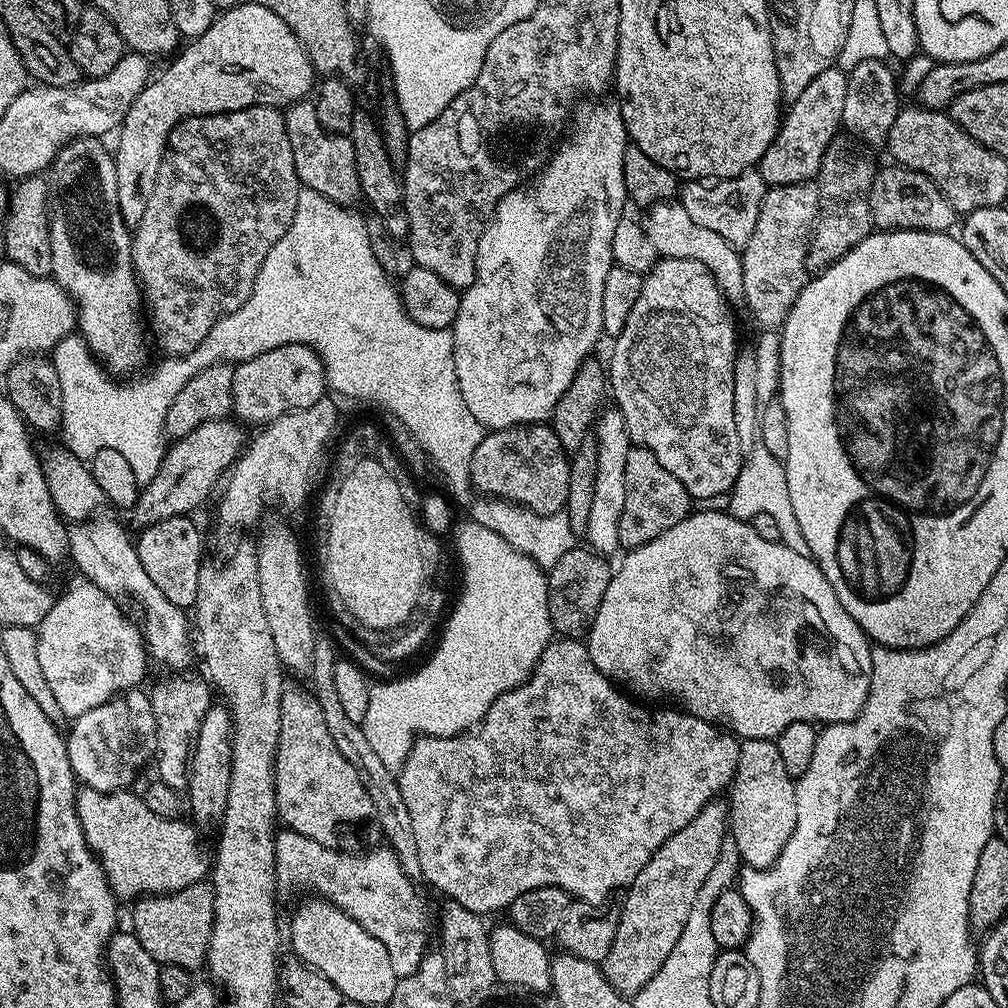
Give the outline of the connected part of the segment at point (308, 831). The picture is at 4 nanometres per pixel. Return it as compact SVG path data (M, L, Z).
M308 698L297 704L288 703L281 703L280 706L280 741L276 747L276 802L279 819L284 819L291 831L310 837L328 848L340 848L344 832L350 831L355 824L371 825L375 821L374 805L354 766L338 752L319 702Z

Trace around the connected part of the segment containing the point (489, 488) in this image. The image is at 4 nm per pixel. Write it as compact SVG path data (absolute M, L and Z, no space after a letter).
M547 423L498 428L485 434L482 442L478 442L478 450L474 450L474 458L470 462L472 487L485 497L509 500L512 504L521 504L524 508L529 508L531 512L539 512L542 516L560 514L565 511L566 494L570 490L569 459L555 430Z

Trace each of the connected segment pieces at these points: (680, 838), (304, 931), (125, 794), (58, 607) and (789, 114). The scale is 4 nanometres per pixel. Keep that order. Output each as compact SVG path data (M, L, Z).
M723 799L711 800L682 830L670 834L658 850L638 870L623 893L624 904L619 905L620 917L610 950L602 961L604 977L614 990L635 994L642 990L674 949L689 917L690 906L710 875L722 842L730 832L730 808Z
M311 898L305 904L296 908L292 916L292 948L305 960L309 969L319 972L330 979L337 987L346 993L347 999L365 1000L373 1006L387 1005L392 999L396 989L397 974L394 965L390 963L390 954L386 954L386 946L378 942L354 918L350 918L338 906L334 906L329 900L323 898Z
M83 787L78 793L76 798L76 812L79 814L79 822L83 828L84 837L87 840L87 844L91 846L92 852L95 853L100 859L100 864L103 866L104 872L107 874L108 884L112 888L112 893L118 897L121 901L128 900L127 902L135 901L142 895L161 895L166 892L176 891L178 889L185 888L186 885L192 883L199 883L203 881L209 870L211 869L211 859L206 856L202 850L202 846L198 840L198 836L194 827L189 821L184 822L182 818L164 819L160 815L154 814L148 806L146 806L144 799L141 795L132 793L132 790L115 789L104 791L101 789L95 789L90 787Z
M81 579L81 584L68 588L60 597L51 601L46 618L38 625L38 663L42 666L42 674L46 674L46 682L50 682L50 690L54 690L54 698L58 698L58 706L65 717L81 716L86 710L106 702L111 696L127 692L137 687L138 681L132 677L132 663L136 660L136 668L142 672L148 663L147 649L139 627L136 628L120 613L117 597L103 592L91 580Z
M833 66L822 70L822 74L818 74L818 78L814 78L814 82L810 82L810 86L798 94L794 103L787 105L774 142L770 142L758 165L765 185L797 184L812 180L820 171L826 150L837 139L842 128L842 106L846 102L848 78L838 69Z

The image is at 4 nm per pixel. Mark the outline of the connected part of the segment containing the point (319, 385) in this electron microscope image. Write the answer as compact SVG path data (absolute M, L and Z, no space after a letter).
M283 344L249 360L239 361L232 369L232 376L231 411L235 419L245 425L264 426L279 415L312 406L326 392L324 363L308 344Z

